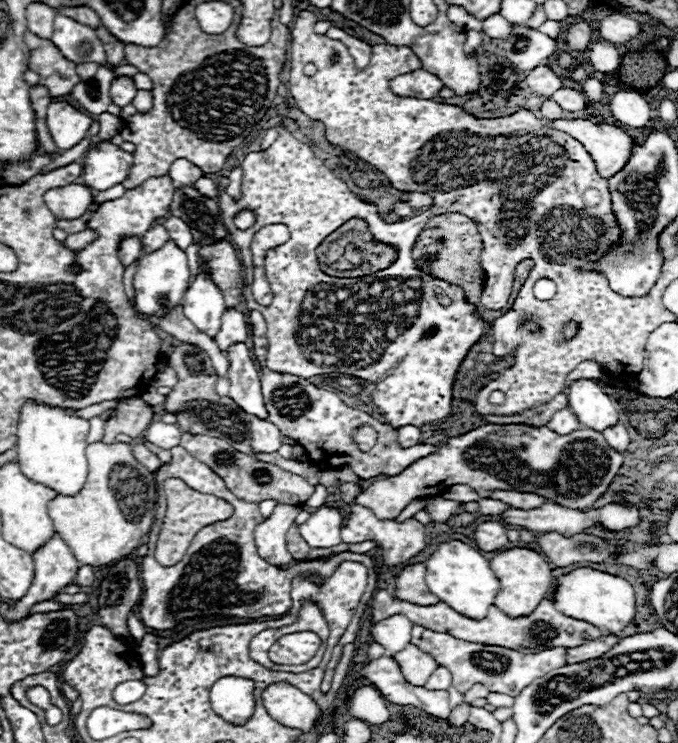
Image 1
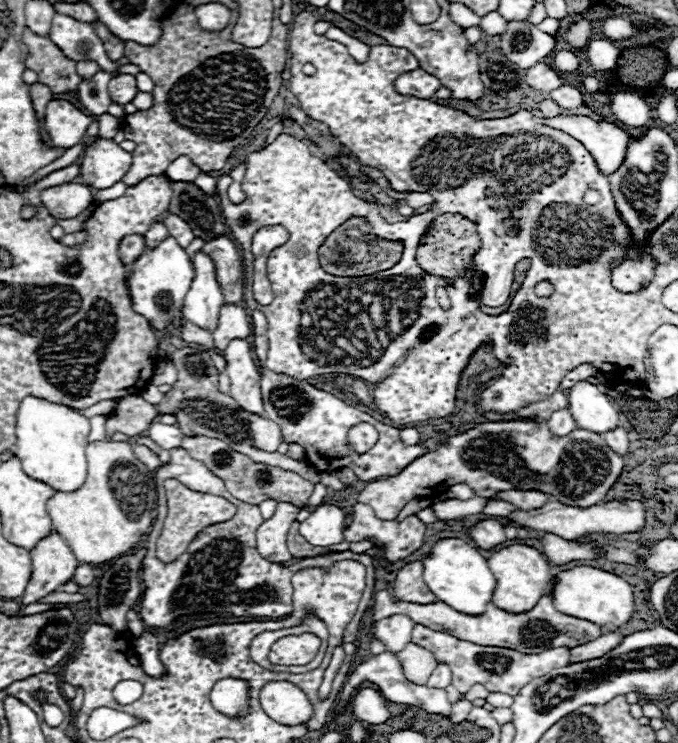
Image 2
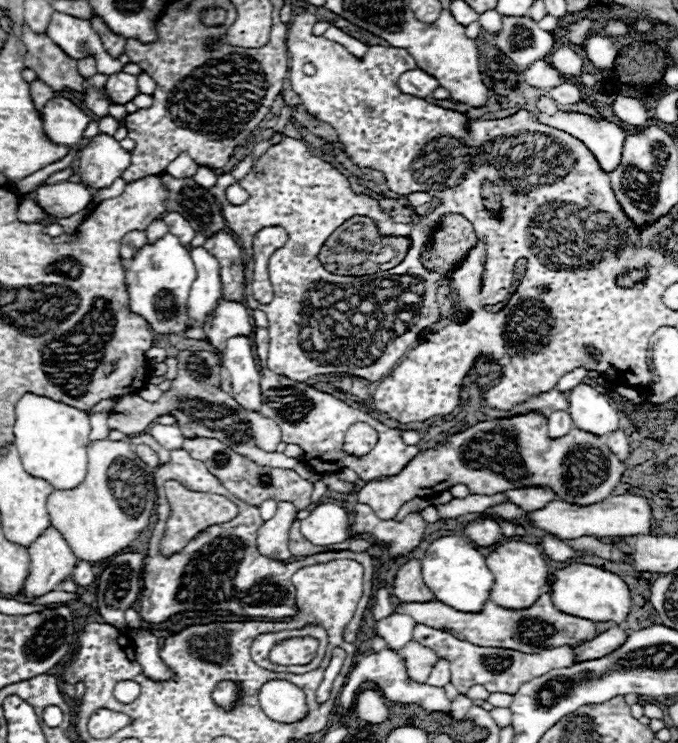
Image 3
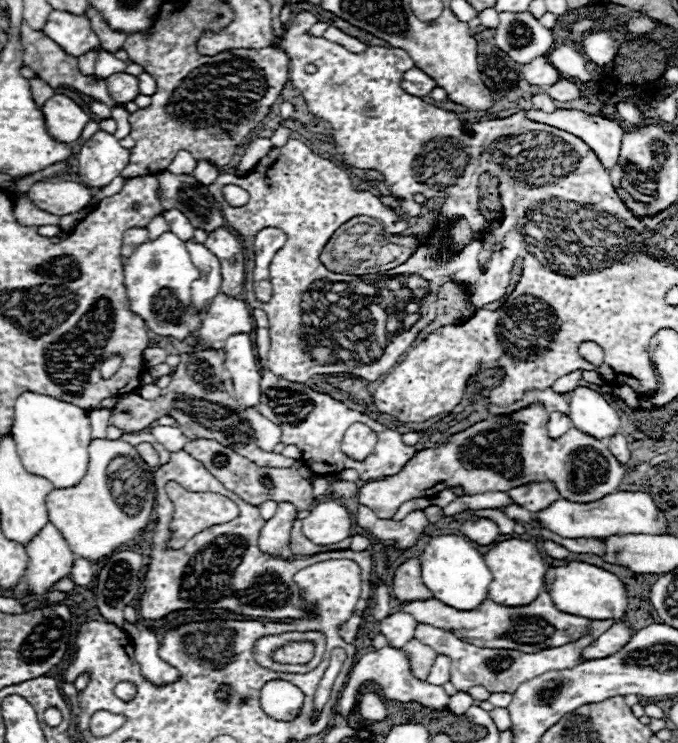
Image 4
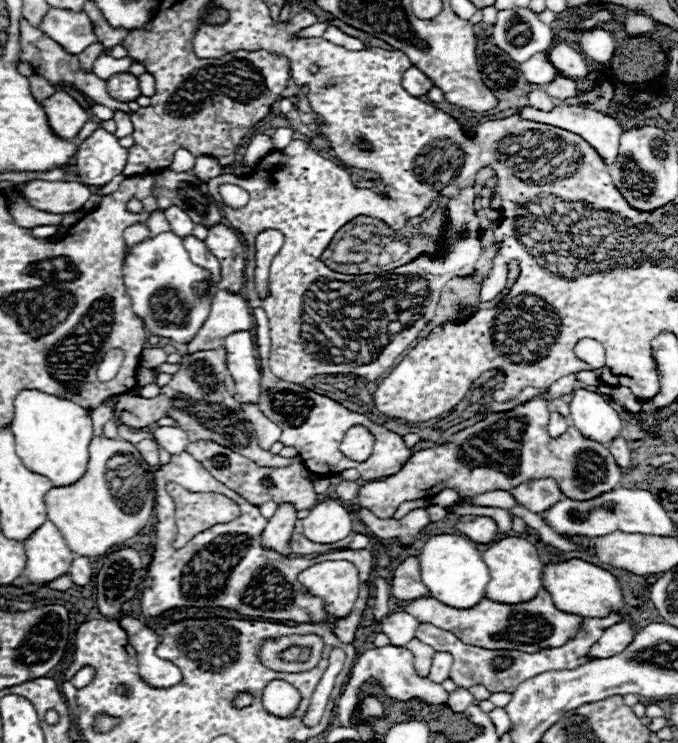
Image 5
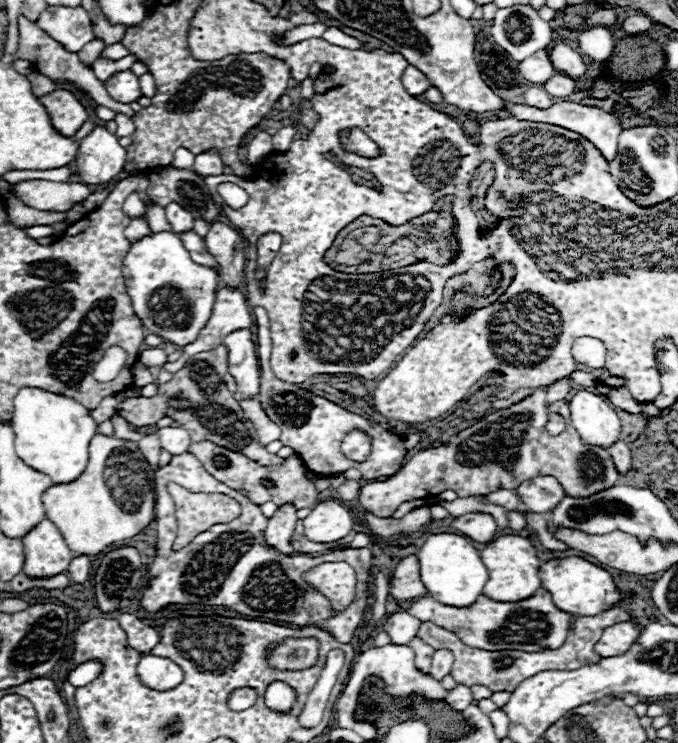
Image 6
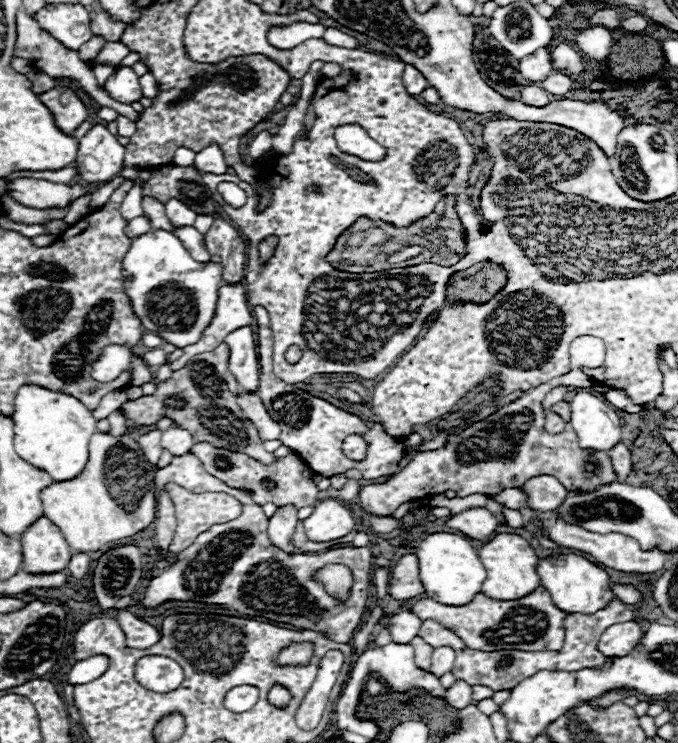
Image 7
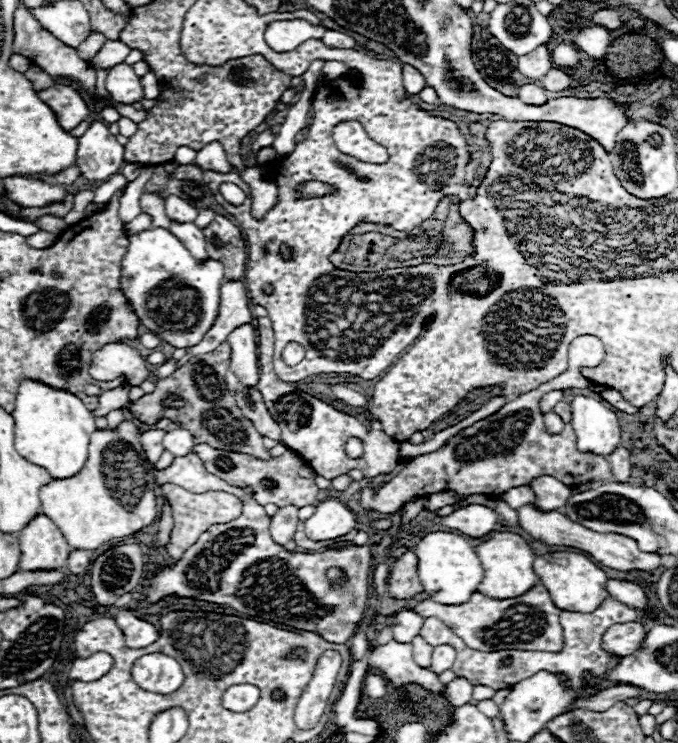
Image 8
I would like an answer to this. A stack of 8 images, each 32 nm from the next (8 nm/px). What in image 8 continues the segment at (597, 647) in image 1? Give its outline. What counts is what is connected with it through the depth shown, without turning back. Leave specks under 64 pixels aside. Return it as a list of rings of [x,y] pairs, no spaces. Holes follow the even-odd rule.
[[[626,622],[610,626],[602,636],[602,650],[618,656],[628,656],[642,646],[646,630],[640,622]]]

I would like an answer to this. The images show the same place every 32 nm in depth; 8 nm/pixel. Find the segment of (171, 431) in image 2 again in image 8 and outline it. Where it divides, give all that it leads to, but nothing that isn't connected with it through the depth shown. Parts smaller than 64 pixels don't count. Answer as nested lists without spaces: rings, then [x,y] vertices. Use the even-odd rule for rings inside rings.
[[[184,428],[168,430],[162,442],[164,442],[164,448],[174,456],[186,456],[186,454],[192,452],[192,446],[194,446],[192,434],[188,430],[184,430]]]

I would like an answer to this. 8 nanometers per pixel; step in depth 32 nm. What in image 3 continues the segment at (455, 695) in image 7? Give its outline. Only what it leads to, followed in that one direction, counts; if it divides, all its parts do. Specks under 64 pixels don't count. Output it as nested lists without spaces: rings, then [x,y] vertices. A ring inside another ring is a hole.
[[[460,694],[460,696],[458,696],[454,702],[452,702],[450,716],[452,716],[454,720],[464,720],[470,708],[472,708],[472,700],[470,700],[470,698],[466,698],[464,694]]]

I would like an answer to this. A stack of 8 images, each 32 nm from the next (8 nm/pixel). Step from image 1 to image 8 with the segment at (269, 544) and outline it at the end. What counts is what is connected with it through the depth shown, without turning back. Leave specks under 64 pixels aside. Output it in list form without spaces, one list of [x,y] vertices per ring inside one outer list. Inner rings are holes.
[[[296,506],[278,508],[278,512],[270,520],[270,536],[272,536],[272,540],[276,544],[280,544],[288,552],[296,550],[296,544],[292,540],[294,532],[296,532],[296,524],[298,524],[298,508]]]

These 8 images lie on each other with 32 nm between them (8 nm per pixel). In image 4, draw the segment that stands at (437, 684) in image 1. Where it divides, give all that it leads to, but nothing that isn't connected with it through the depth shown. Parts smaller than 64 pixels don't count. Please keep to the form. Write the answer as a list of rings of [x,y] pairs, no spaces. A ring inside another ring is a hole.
[[[438,656],[432,666],[432,672],[428,676],[428,682],[442,686],[448,680],[450,680],[450,660],[448,660],[448,656]]]

